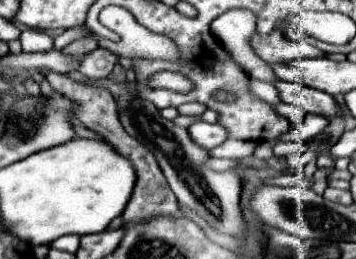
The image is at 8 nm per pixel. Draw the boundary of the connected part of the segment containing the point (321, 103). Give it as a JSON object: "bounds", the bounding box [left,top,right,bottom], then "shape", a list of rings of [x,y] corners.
{"bounds":[272,81,338,115],"shape":[[[274,81],[272,85],[276,87],[282,103],[292,103],[292,105],[302,107],[308,113],[318,113],[318,115],[338,113],[338,105],[334,97],[330,97],[324,91],[318,91],[300,83],[288,83],[288,81]]]}

